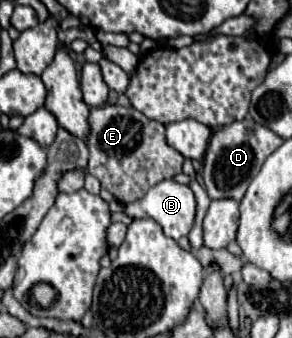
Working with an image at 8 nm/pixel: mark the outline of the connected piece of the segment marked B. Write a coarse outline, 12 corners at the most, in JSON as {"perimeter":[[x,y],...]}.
{"perimeter":[[165,179],[127,217],[151,217],[171,239],[189,235],[195,197]]}

